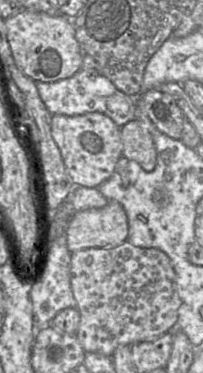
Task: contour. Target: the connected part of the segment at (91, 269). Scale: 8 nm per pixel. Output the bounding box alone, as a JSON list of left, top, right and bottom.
[70,242,180,357]

